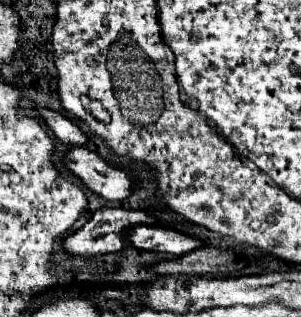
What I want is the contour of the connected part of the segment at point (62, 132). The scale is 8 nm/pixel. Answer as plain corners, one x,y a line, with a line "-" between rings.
38,108
38,112
44,116
48,128
54,132
54,136
64,142
64,144
74,144
74,146
82,146
86,144
88,136
82,132
82,128
78,124
74,124
70,118
66,118
60,112
54,110
46,110
46,108

